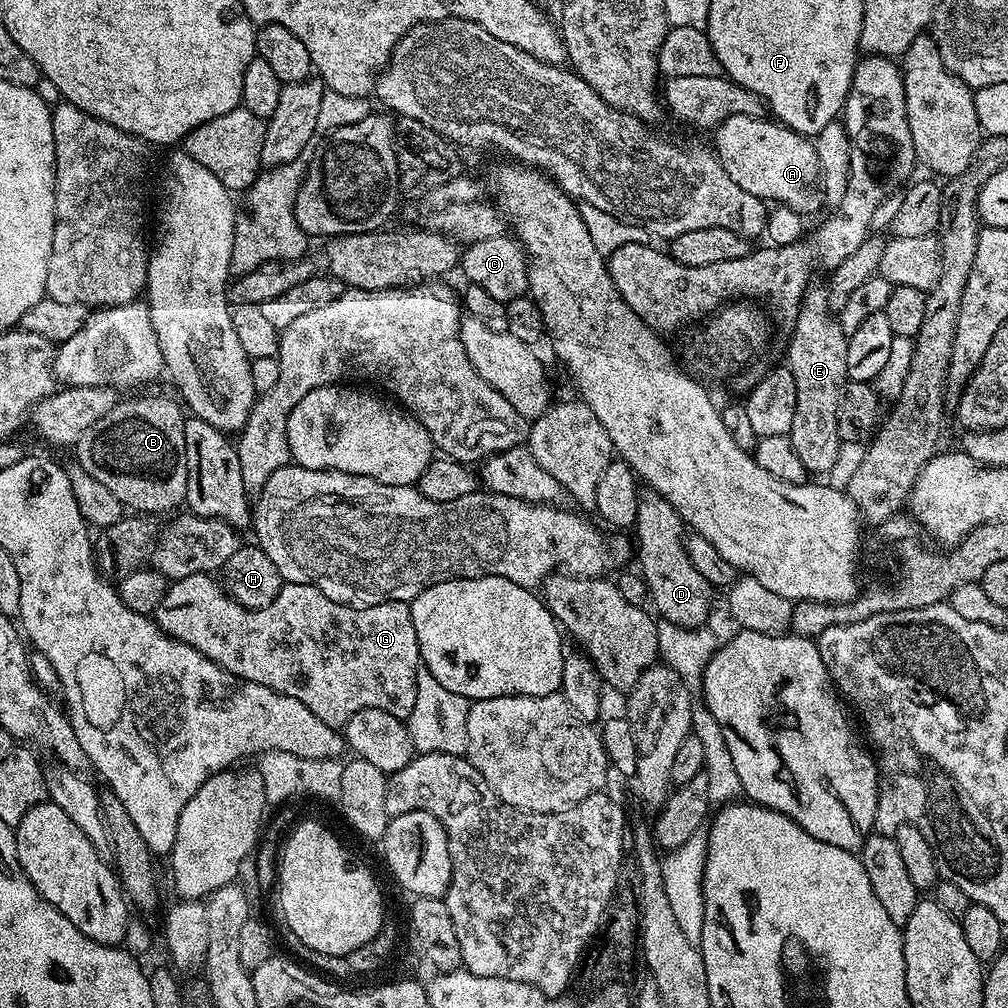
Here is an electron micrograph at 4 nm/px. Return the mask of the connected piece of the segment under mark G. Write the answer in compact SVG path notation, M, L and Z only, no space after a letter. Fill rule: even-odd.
M203 572L202 574L190 574L190 578L171 581L162 602L156 608L154 619L167 636L174 637L178 642L186 642L186 646L198 650L206 658L220 664L226 671L238 678L258 682L262 686L270 686L270 690L274 690L278 694L298 698L298 702L302 702L302 706L306 706L306 710L310 710L314 714L314 718L326 722L326 726L337 730L343 729L345 722L354 714L358 714L358 710L366 710L367 708L386 710L390 714L394 714L394 718L407 721L408 715L414 710L414 700L418 698L416 679L418 678L418 670L422 667L418 634L414 634L411 603L402 600L387 600L381 604L356 607L351 604L334 602L330 598L326 598L326 594L322 594L322 590L318 590L309 584L285 583L269 608L251 609L242 607L240 603L232 599L223 583L215 575Z

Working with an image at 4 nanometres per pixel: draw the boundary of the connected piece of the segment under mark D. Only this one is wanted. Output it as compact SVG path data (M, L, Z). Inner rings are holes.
M651 490L641 491L640 505L638 506L638 514L634 525L635 532L634 548L638 553L638 560L640 556L638 572L643 576L648 587L651 607L657 613L660 611L659 615L663 619L674 622L678 626L686 626L687 628L705 627L709 623L708 615L712 612L714 589L710 582L706 582L706 578L702 578L702 574L698 574L698 570L694 568L694 562L690 562L688 551L684 549L686 525L683 518L678 514L678 510L674 510L674 506L670 506L670 502L666 502L666 498L662 498L662 494Z

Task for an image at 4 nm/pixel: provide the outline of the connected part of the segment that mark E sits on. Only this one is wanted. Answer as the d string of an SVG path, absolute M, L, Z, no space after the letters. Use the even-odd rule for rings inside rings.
M809 287L804 293L804 303L800 305L800 312L796 315L795 324L791 325L792 337L788 340L788 360L786 366L794 374L794 386L798 390L798 398L794 406L794 426L791 430L792 445L798 450L798 458L802 458L802 466L806 466L809 474L826 474L838 462L841 437L835 433L835 406L837 399L844 395L846 381L848 380L848 367L846 366L846 350L848 337L840 329L840 321L830 307L830 296L823 287Z

